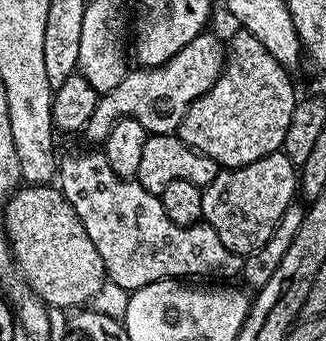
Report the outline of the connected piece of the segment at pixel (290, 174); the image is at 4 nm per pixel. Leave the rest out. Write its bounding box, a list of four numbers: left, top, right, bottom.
[203,151,298,258]

